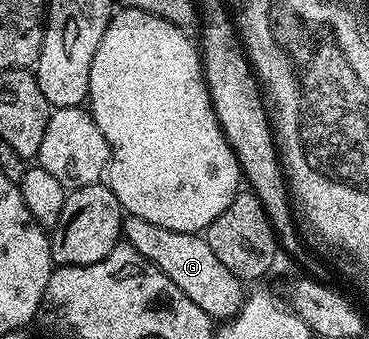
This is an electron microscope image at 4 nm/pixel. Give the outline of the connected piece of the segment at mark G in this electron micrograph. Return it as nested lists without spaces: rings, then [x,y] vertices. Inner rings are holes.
[[[129,216],[123,222],[122,234],[125,242],[140,253],[149,263],[156,265],[184,293],[184,297],[196,301],[204,313],[215,321],[225,321],[241,309],[244,302],[243,280],[237,279],[212,253],[212,245],[201,234],[193,231],[169,231],[160,225],[145,223],[140,217]]]

